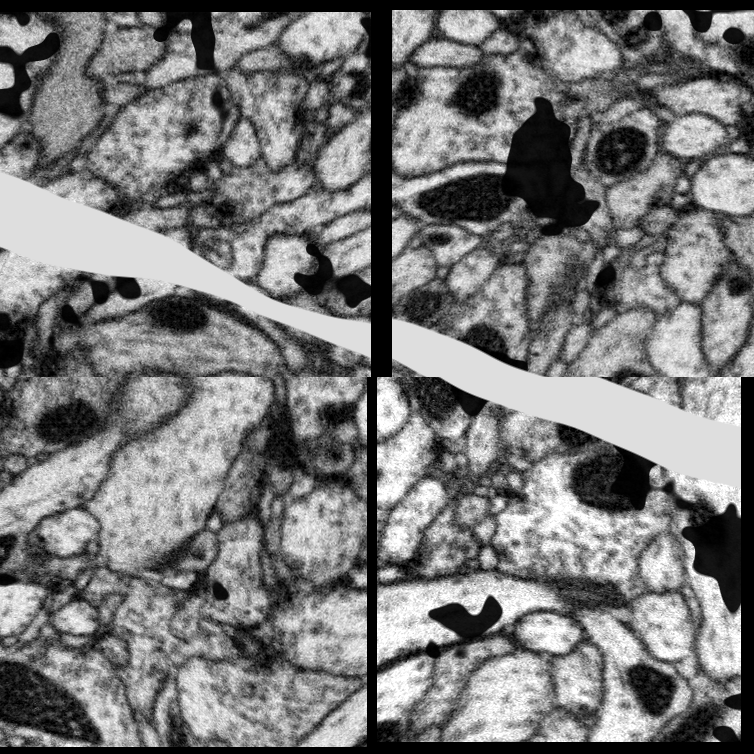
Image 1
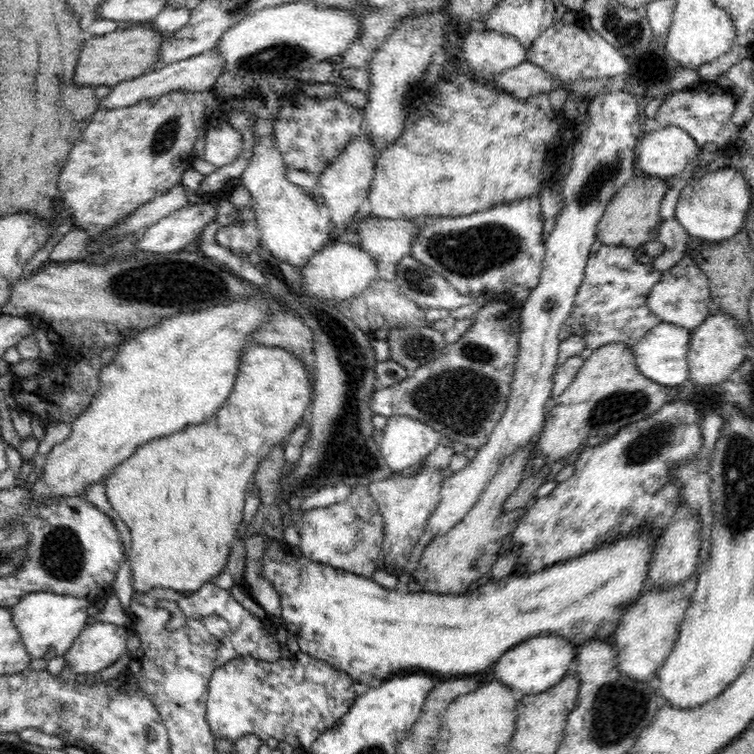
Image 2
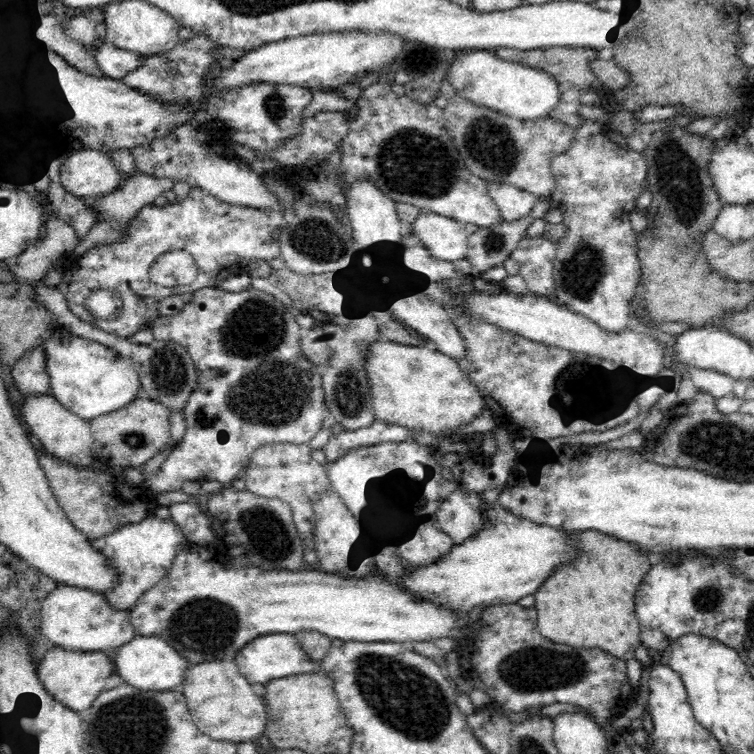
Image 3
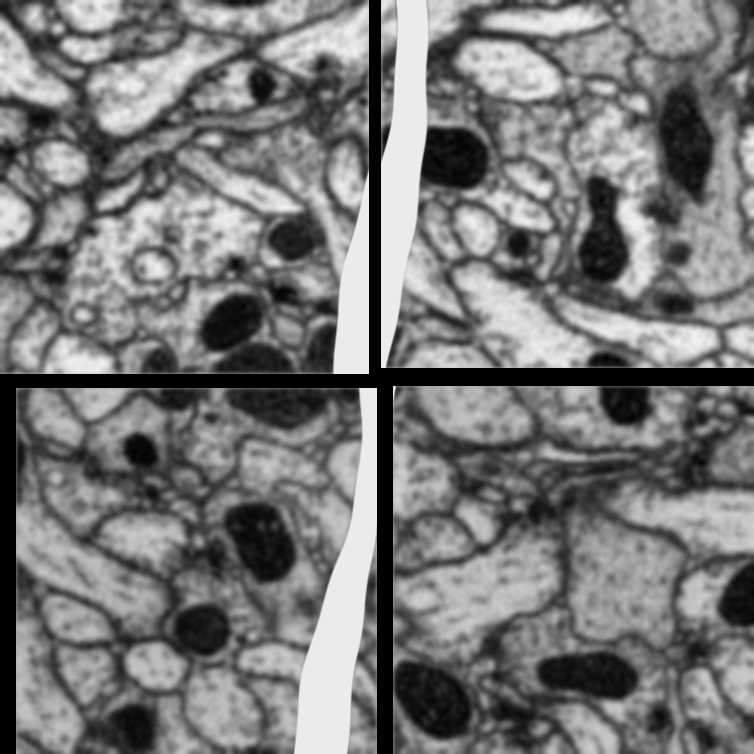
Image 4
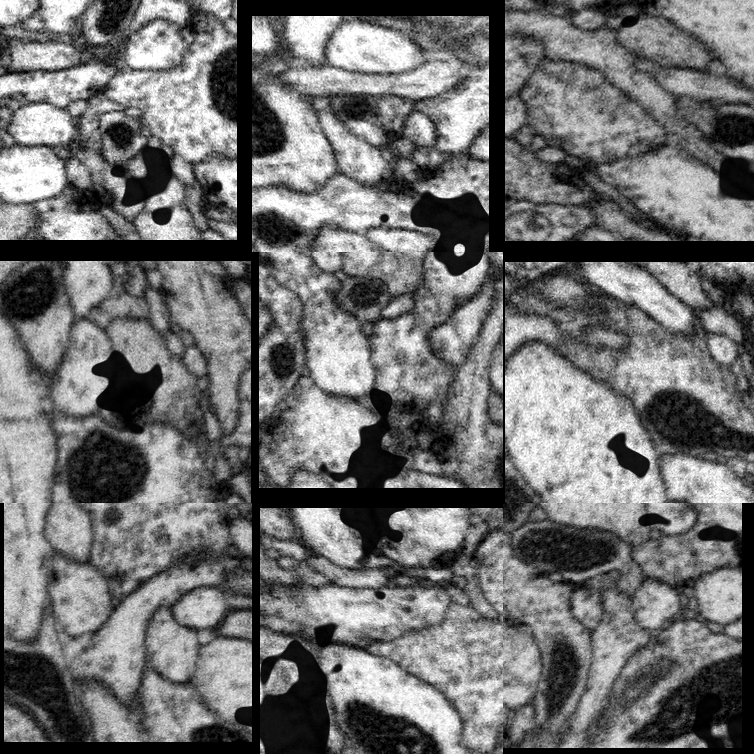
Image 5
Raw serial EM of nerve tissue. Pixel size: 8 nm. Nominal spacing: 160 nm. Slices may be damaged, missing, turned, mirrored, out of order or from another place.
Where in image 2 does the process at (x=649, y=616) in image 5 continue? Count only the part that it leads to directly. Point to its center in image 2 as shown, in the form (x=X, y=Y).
(x=96, y=647)

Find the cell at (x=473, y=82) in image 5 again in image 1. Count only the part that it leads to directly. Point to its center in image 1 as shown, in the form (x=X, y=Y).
(x=276, y=103)

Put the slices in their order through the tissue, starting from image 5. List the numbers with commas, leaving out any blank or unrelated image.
5, 1, 2, 4, 3

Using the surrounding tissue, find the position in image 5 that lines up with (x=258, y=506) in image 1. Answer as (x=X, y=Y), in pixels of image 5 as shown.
(x=492, y=518)

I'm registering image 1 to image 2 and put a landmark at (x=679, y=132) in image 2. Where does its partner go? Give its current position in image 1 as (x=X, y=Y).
(x=700, y=125)

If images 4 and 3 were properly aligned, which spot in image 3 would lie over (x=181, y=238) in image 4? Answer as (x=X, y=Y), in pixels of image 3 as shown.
(x=195, y=242)

